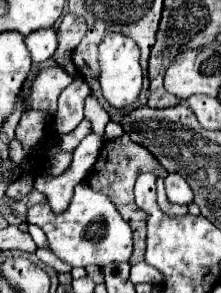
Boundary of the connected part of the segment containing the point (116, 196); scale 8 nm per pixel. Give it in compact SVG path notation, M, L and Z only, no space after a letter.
M126 134L120 136L120 138L114 138L114 140L106 140L102 144L102 150L100 150L100 156L94 164L94 168L90 170L90 174L86 176L86 182L92 190L96 192L102 192L104 196L108 196L112 200L112 204L116 206L116 210L120 212L120 216L130 224L132 228L132 238L134 238L134 252L132 252L132 258L130 258L130 264L136 264L140 260L144 260L144 250L146 250L146 216L144 212L134 204L134 194L132 194L132 188L134 188L134 182L136 178L140 176L140 172L152 172L160 178L166 178L168 172L160 166L160 162L146 150L142 148L140 144L134 144Z

